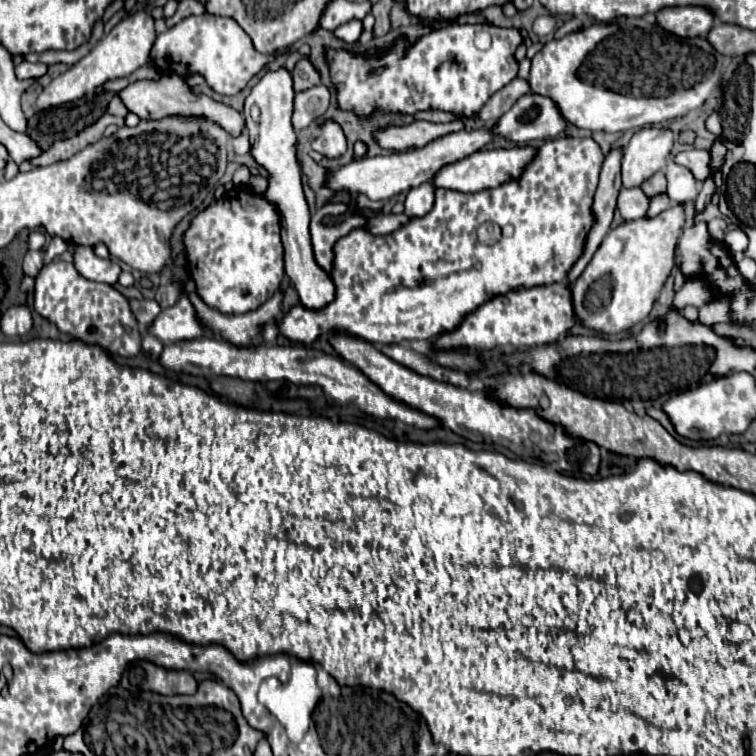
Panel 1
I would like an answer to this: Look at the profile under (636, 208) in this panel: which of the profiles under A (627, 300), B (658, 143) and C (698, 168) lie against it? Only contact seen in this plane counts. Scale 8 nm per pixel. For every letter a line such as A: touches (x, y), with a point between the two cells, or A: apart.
A: touches (635, 219)
B: touches (631, 187)
C: apart

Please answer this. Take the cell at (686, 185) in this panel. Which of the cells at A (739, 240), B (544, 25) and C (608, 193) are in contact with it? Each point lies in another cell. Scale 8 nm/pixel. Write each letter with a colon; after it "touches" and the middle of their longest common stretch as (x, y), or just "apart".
A: apart
B: apart
C: apart

